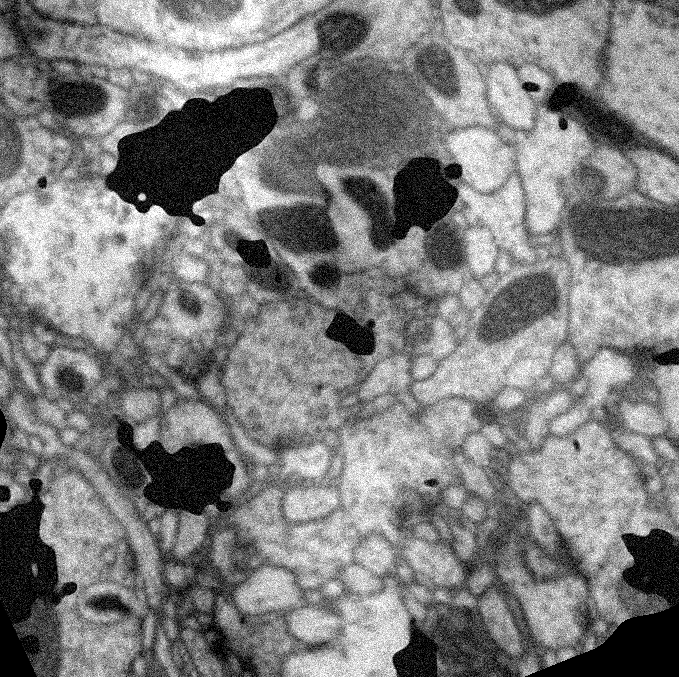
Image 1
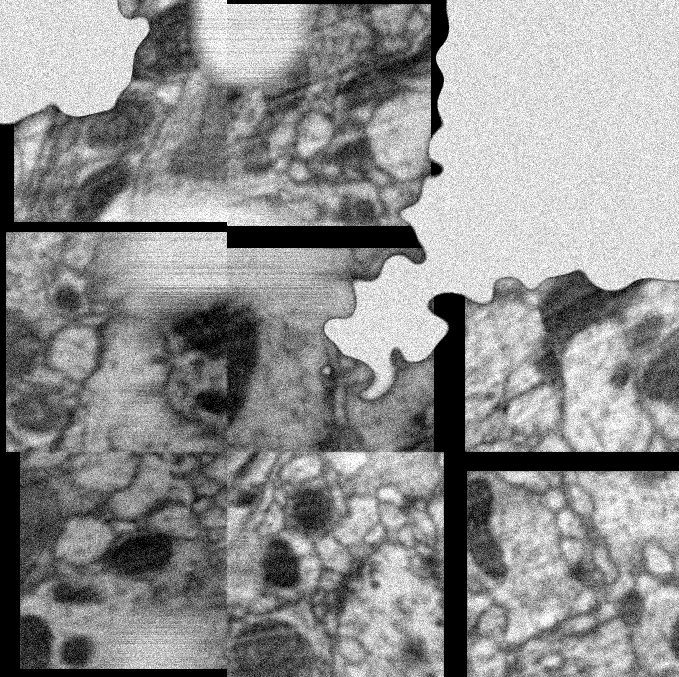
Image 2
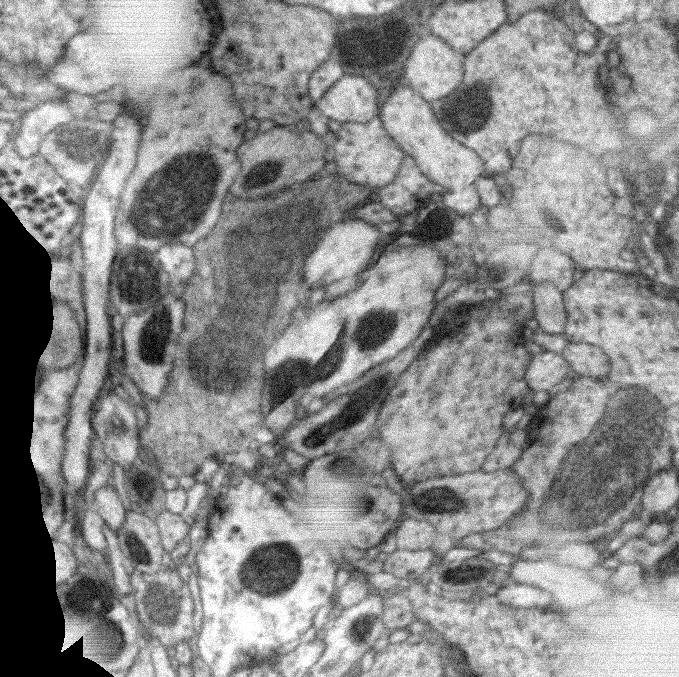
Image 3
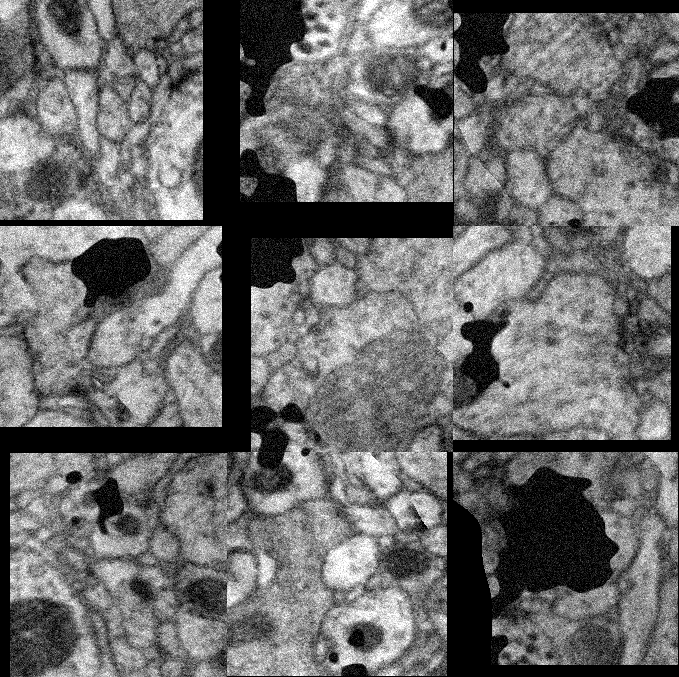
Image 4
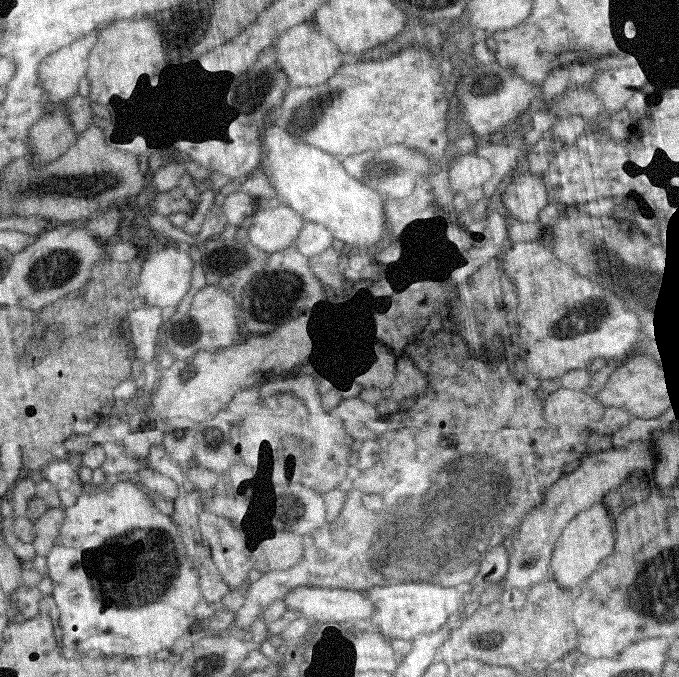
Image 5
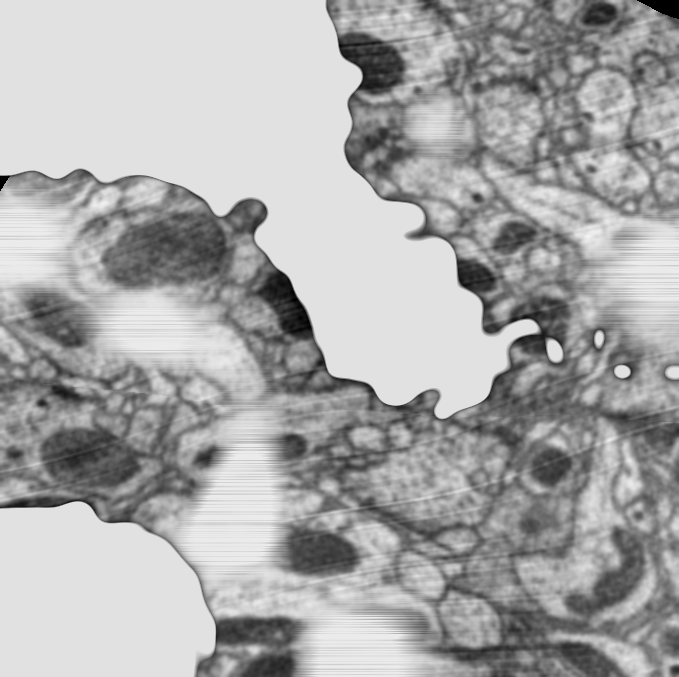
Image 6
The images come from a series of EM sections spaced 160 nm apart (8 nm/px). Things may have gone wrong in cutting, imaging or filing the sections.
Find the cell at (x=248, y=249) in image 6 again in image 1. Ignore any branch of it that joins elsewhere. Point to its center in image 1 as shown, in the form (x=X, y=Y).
(x=303, y=506)

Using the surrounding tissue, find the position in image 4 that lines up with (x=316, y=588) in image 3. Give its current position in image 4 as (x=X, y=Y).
(x=75, y=662)

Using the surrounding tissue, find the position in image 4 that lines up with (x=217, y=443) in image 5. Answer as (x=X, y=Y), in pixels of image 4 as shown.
(x=137, y=522)

